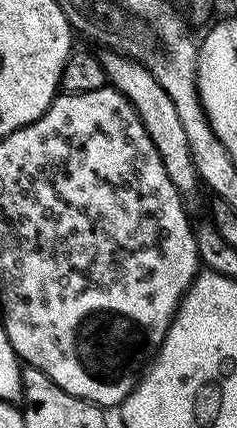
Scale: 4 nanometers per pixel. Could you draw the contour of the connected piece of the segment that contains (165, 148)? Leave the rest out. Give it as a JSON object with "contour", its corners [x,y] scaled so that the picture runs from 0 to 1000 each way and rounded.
{"contour":[[[443,117],[418,133],[456,203],[481,206],[519,220],[519,229],[536,229],[536,238],[553,238],[603,285],[603,304],[620,304],[637,332],[654,332],[654,350],[671,350],[671,369],[688,369],[688,397],[705,397],[705,416],[722,416],[747,446],[768,453],[823,446],[840,439],[840,423],[823,379],[806,369],[806,332],[789,332],[789,304],[772,304],[772,283],[738,259],[705,210],[654,192],[654,182],[599,150],[570,147],[536,131]]]}

